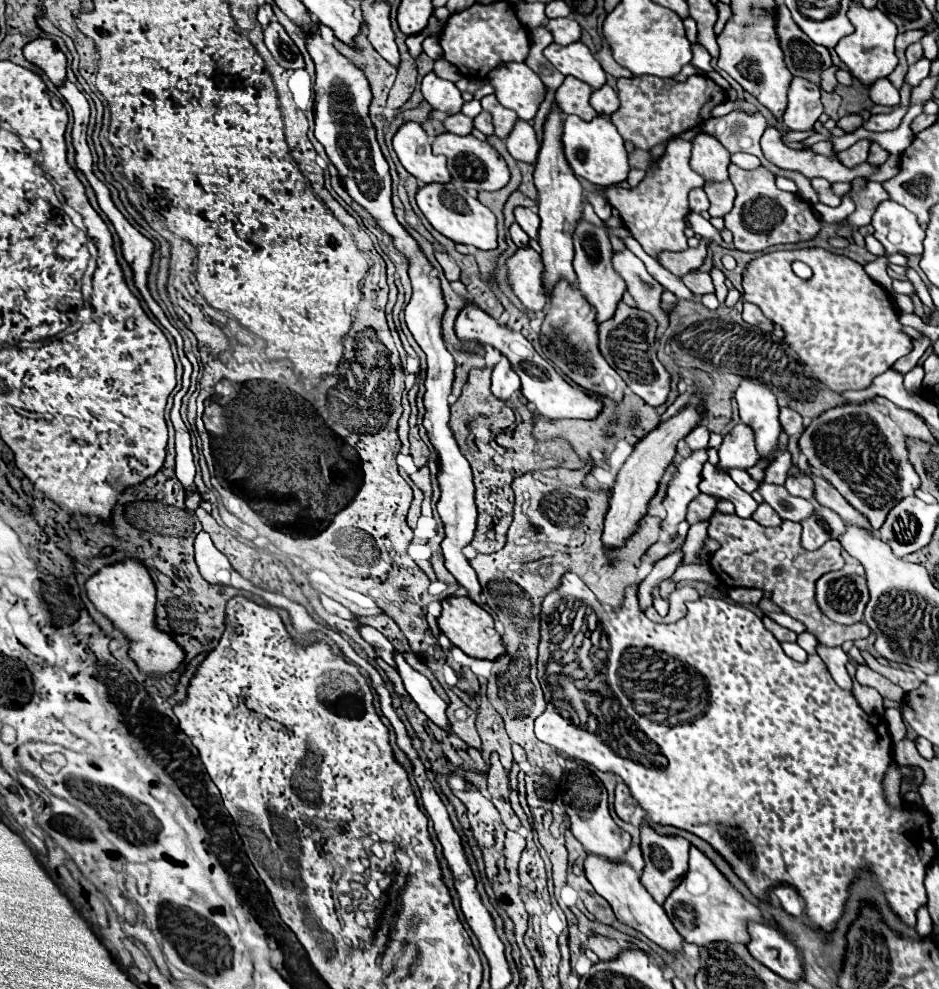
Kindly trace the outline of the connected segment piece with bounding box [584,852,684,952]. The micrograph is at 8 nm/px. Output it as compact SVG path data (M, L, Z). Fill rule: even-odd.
M588 852L586 860L584 860L584 872L586 872L588 882L612 906L616 918L622 924L642 932L646 938L650 938L652 942L656 942L660 948L664 948L668 952L678 952L680 950L680 946L684 944L682 936L676 932L676 928L668 920L664 908L646 892L646 888L640 882L640 876L626 862L614 864L608 858L602 858L602 856L596 856L596 854Z

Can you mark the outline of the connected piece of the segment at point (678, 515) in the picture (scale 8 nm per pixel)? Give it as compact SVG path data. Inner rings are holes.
M710 433L710 440L706 448L692 452L683 459L678 467L676 477L668 484L668 494L664 498L664 508L668 512L664 524L676 526L686 518L686 508L694 496L700 494L698 484L702 477L704 463L708 460L708 448L719 447L723 437L718 433Z

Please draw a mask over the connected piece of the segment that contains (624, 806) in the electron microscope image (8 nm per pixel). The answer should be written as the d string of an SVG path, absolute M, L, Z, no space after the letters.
M620 782L620 784L616 786L616 798L614 798L614 810L616 810L618 818L624 820L624 822L628 822L630 816L632 816L632 812L634 812L634 808L636 808L636 802L634 802L634 798L630 796L628 786Z

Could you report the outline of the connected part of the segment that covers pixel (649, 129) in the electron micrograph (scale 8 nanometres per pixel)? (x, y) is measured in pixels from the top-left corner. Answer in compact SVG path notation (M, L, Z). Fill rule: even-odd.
M694 74L686 82L676 82L672 78L662 80L656 76L636 76L618 80L620 110L610 116L620 136L632 142L636 148L650 150L652 146L672 140L678 134L700 126L710 118L714 106L722 104L724 90L712 82L708 76Z

